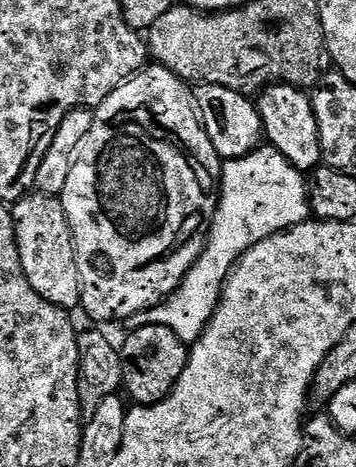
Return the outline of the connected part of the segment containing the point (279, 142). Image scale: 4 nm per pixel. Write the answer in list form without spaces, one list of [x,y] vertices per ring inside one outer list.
[[[286,82],[272,84],[263,89],[257,100],[257,107],[266,143],[276,148],[298,172],[314,173],[324,163],[317,114],[311,105],[311,96],[304,89],[295,88]]]

